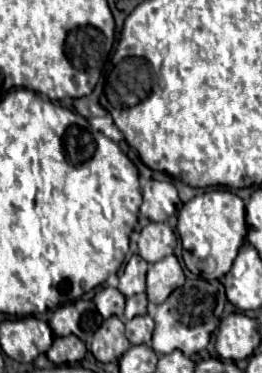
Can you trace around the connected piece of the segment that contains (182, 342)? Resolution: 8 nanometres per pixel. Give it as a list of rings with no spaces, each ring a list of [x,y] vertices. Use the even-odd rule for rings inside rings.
[[[177,289],[163,305],[157,305],[155,313],[155,331],[153,331],[153,343],[151,347],[159,353],[171,353],[173,349],[181,349],[187,357],[193,353],[199,353],[207,347],[211,339],[211,333],[215,331],[211,323],[187,327],[181,323],[179,303],[183,297],[183,289]]]

